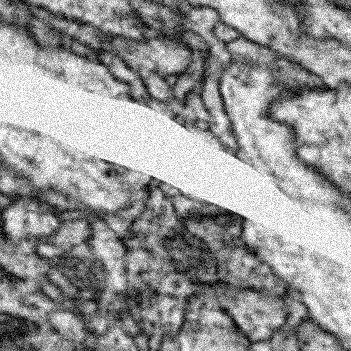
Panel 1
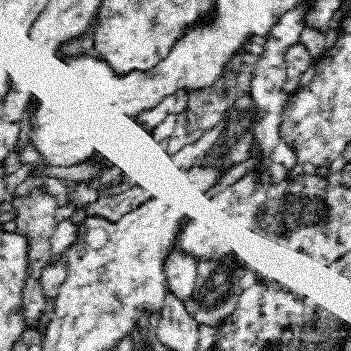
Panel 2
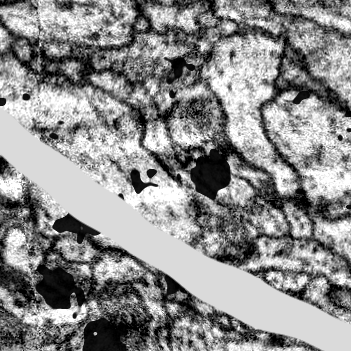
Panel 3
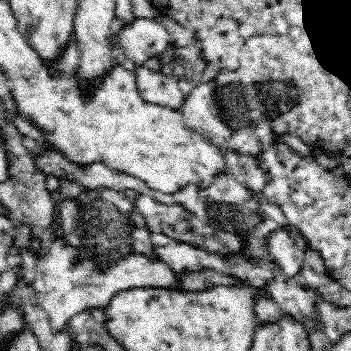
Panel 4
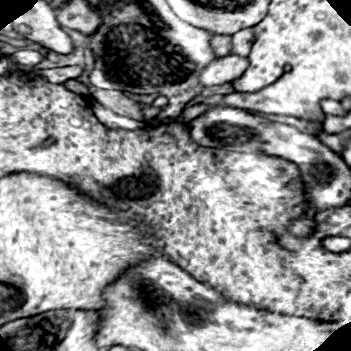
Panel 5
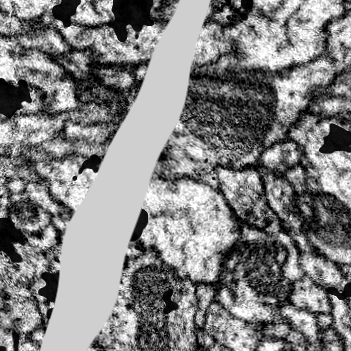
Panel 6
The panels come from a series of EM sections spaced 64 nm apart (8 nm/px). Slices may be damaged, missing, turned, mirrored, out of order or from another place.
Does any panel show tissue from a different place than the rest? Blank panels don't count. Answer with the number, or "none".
5

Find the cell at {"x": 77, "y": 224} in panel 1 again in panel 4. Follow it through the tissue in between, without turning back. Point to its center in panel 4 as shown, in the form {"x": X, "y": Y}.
{"x": 155, "y": 87}

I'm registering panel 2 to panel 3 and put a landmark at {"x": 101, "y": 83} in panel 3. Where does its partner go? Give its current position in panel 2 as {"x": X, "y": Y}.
{"x": 60, "y": 260}

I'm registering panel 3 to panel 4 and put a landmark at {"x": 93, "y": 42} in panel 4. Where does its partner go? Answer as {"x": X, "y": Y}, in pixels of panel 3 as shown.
{"x": 7, "y": 213}

